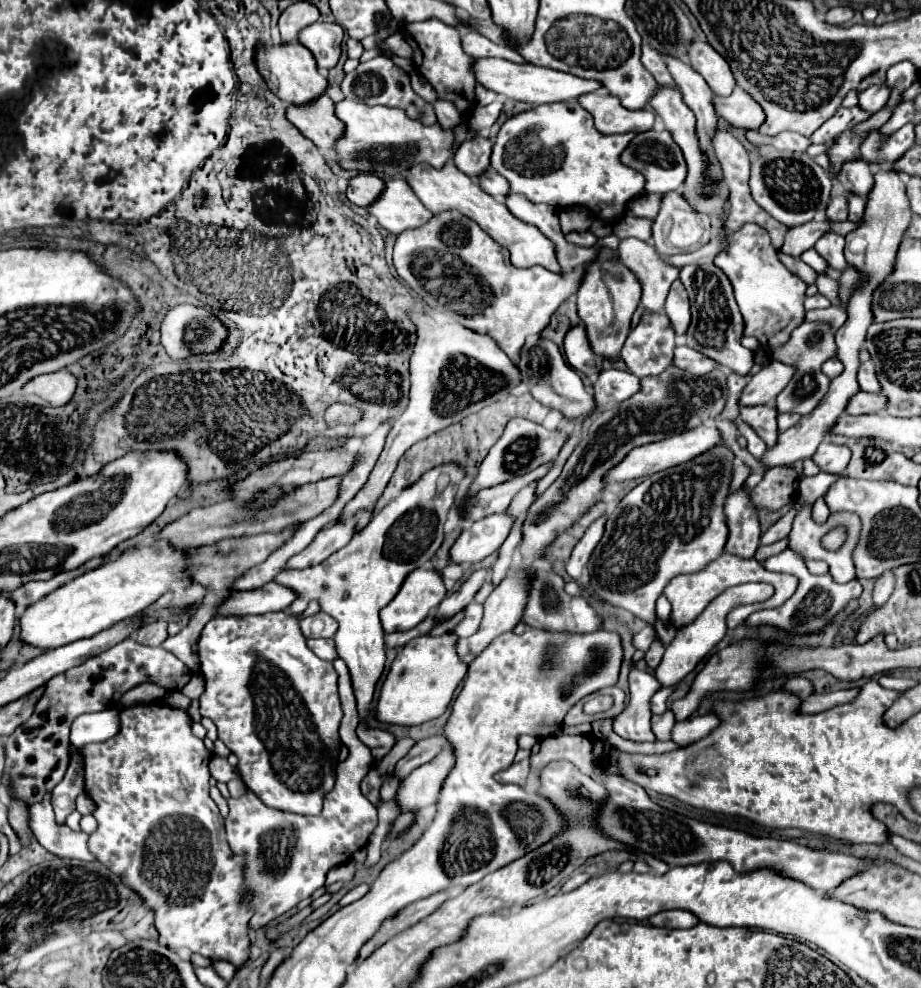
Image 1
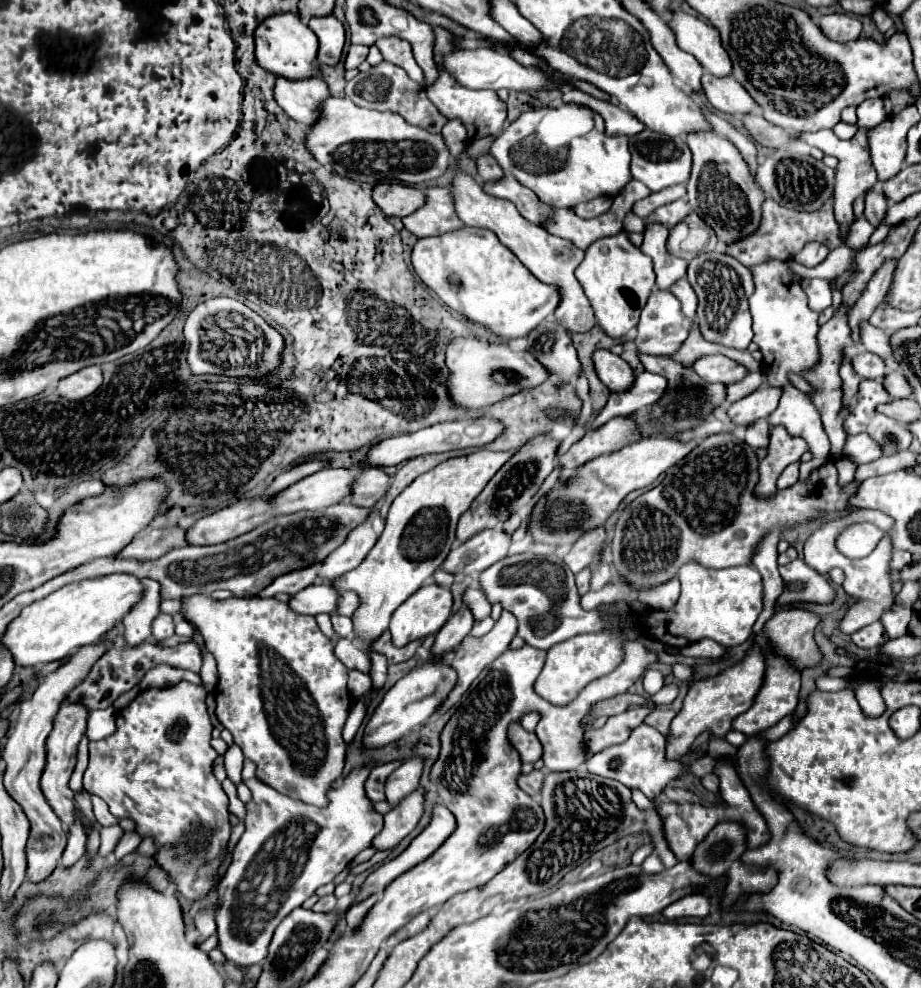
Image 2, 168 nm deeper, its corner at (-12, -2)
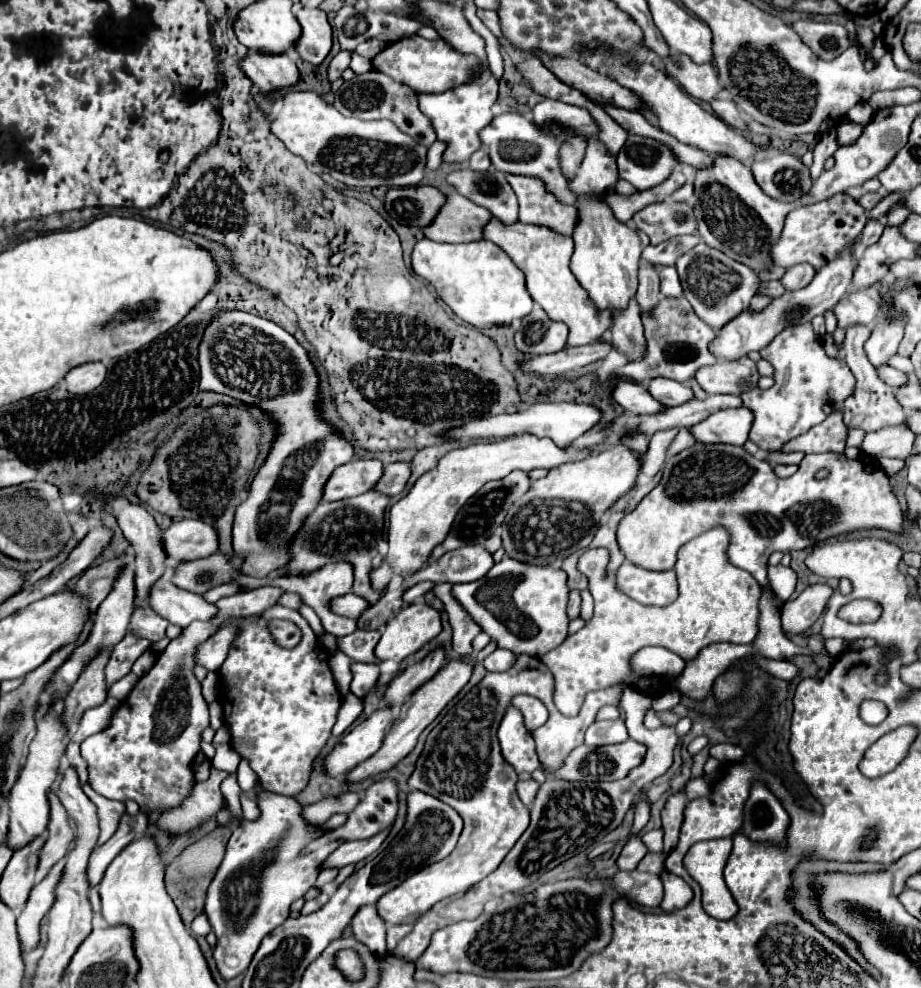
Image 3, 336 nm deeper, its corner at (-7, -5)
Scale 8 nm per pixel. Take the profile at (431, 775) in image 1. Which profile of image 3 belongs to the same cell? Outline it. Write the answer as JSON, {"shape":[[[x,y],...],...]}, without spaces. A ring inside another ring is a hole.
{"shape":[[[389,828],[383,830],[381,834],[367,838],[367,840],[357,840],[357,842],[343,842],[335,852],[329,854],[329,858],[325,858],[325,862],[321,864],[321,870],[325,868],[341,868],[345,864],[357,864],[361,860],[365,860],[367,856],[371,856],[373,852],[379,850],[381,842],[385,840],[385,836],[389,834]]]}

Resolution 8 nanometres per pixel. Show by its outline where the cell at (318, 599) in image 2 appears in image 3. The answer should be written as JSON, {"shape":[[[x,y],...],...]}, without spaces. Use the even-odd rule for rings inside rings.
{"shape":[[[349,592],[349,594],[341,596],[341,598],[335,598],[335,602],[333,602],[331,606],[333,606],[333,612],[357,620],[371,604],[369,604],[365,598],[361,598],[361,596],[357,596],[357,594],[351,594],[351,592]]]}

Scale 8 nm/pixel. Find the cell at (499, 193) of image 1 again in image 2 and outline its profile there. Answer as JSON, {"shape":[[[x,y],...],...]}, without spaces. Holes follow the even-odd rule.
{"shape":[[[488,153],[488,155],[482,155],[478,159],[478,175],[482,177],[484,183],[490,183],[490,181],[496,181],[496,179],[502,179],[504,171],[496,163],[496,159]]]}

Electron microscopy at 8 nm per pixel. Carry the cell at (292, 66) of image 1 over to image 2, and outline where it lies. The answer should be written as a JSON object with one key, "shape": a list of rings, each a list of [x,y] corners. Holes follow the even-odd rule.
{"shape":[[[278,13],[274,17],[268,17],[262,21],[254,33],[256,39],[256,61],[262,69],[270,71],[276,77],[284,77],[290,81],[302,81],[310,77],[318,77],[320,71],[314,65],[316,53],[318,53],[318,39],[306,27],[298,15],[292,13]]]}

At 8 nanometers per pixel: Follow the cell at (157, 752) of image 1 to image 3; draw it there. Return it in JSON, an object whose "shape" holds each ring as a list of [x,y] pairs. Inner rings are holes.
{"shape":[[[263,586],[257,590],[247,590],[235,596],[227,596],[215,602],[217,614],[209,622],[193,622],[187,628],[181,630],[181,634],[167,644],[163,652],[159,652],[157,662],[153,668],[139,678],[135,688],[129,692],[129,696],[121,702],[119,710],[113,714],[111,724],[107,730],[101,730],[99,734],[89,736],[81,744],[81,754],[89,764],[89,784],[95,792],[103,794],[111,800],[135,800],[147,814],[153,810],[165,810],[167,806],[177,806],[193,788],[195,778],[191,770],[191,762],[195,754],[201,750],[201,732],[209,726],[209,710],[207,702],[201,696],[201,684],[193,674],[195,668],[195,650],[201,642],[211,638],[223,624],[241,618],[241,616],[259,616],[269,606],[277,604],[277,596],[281,594],[281,588]]]}

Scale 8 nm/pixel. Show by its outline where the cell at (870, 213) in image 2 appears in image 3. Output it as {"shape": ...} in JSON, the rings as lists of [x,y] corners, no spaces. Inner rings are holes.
{"shape":[[[869,220],[867,226],[865,226],[863,232],[861,232],[861,248],[867,248],[867,246],[875,244],[875,242],[881,238],[883,228],[885,228],[883,222],[879,222],[879,220]]]}

